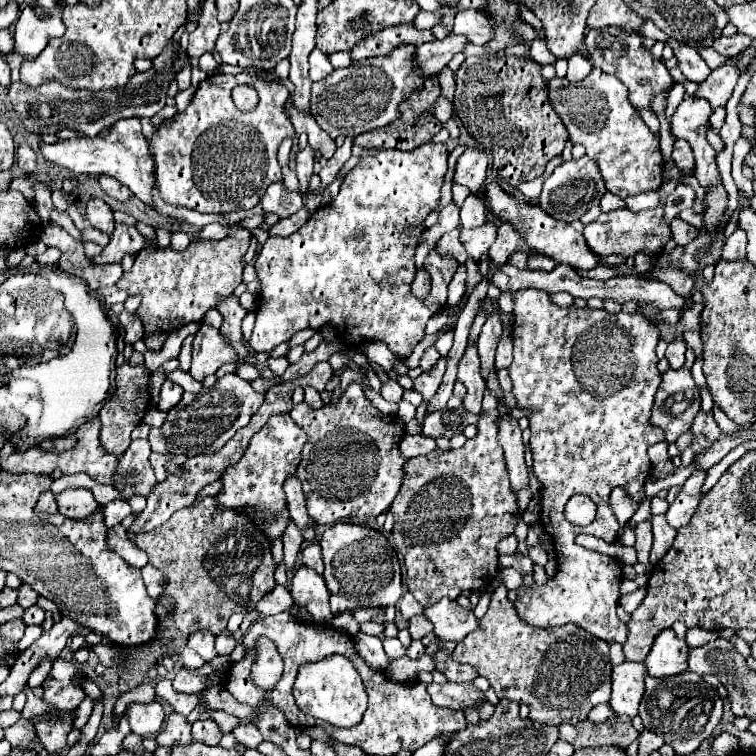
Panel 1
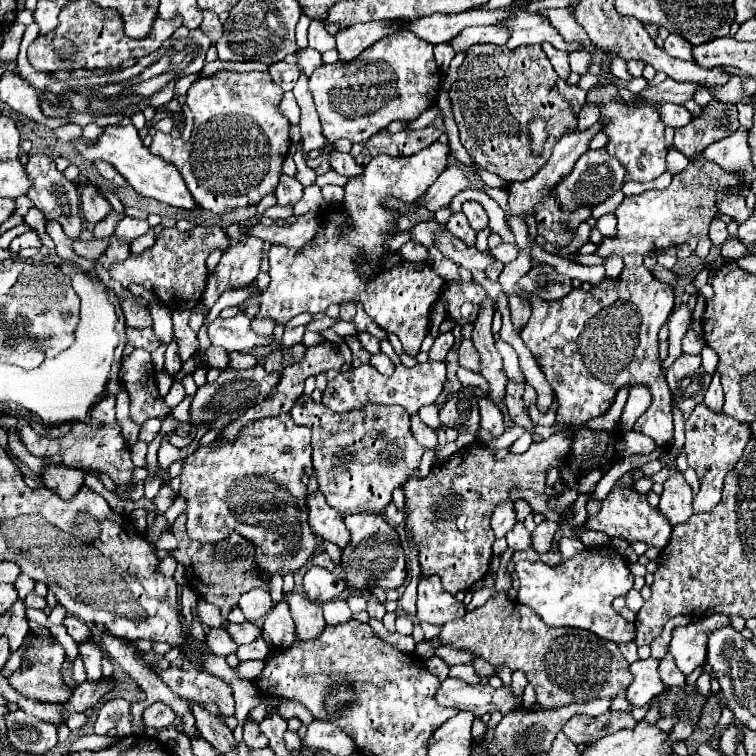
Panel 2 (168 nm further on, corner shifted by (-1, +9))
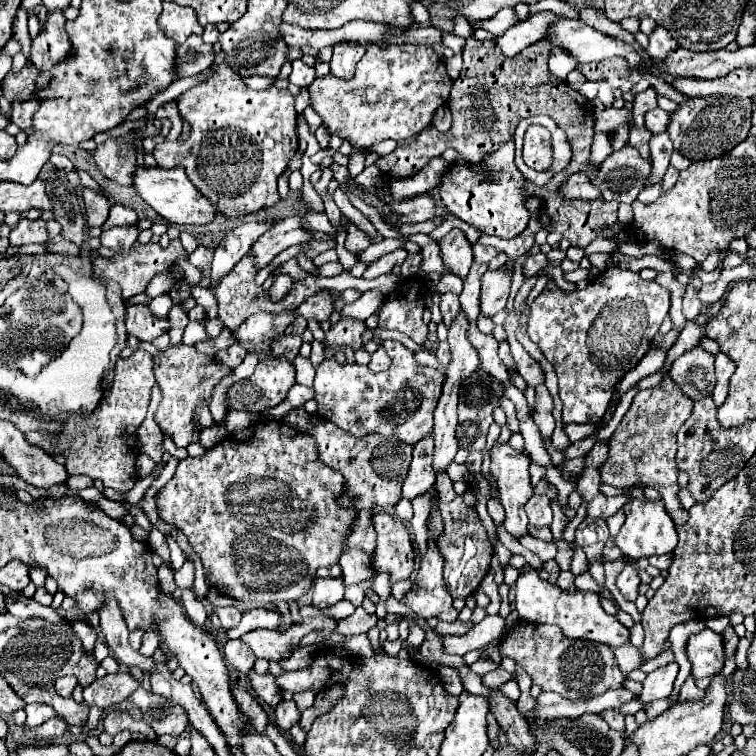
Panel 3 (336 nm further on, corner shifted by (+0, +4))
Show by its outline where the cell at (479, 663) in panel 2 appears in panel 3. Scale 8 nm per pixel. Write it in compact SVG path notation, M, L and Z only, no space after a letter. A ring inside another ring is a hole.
M497 667L495 671L483 675L483 685L485 687L499 687L499 685L511 681L511 679L513 679L513 675L509 671L505 671L503 667Z

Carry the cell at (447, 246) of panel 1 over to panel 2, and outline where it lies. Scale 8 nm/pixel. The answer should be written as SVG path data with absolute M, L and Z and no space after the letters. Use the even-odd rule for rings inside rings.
M432 220L432 222L420 222L412 226L412 240L424 244L424 246L434 246L434 234L440 234L444 230L444 224Z

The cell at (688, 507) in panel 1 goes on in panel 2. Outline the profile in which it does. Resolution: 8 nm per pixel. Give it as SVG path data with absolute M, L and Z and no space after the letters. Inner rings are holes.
M698 404L698 408L694 408L690 418L686 420L686 444L684 444L684 450L688 456L688 466L694 468L696 474L700 476L700 490L692 500L694 514L710 512L718 506L720 496L722 496L724 476L728 474L728 470L734 468L738 458L742 456L742 452L750 440L750 434L752 432L750 432L748 424L742 424L726 414L714 414L704 404Z

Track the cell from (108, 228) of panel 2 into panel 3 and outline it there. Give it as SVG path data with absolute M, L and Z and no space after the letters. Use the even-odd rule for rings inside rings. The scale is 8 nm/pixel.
M113 205L111 213L109 213L109 219L105 221L103 229L111 229L115 225L135 225L137 221L139 221L139 217L133 209L123 207L123 205Z

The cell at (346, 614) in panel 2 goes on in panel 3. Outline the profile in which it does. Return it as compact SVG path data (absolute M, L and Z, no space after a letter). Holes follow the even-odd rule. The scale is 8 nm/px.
M325 617L305 619L305 623L293 625L285 633L277 633L277 631L269 631L269 629L249 631L241 637L241 641L249 645L249 649L257 655L257 659L283 661L283 659L289 659L293 655L293 651L299 647L299 641L305 633L309 633L313 629L333 627L335 623L337 623L335 619L325 619Z

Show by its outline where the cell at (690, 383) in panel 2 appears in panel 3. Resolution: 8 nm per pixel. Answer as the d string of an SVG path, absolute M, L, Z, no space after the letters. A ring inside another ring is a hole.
M701 345L687 351L673 361L669 375L675 383L689 395L689 399L699 399L701 395L711 395L717 379L713 371L715 355L707 353Z

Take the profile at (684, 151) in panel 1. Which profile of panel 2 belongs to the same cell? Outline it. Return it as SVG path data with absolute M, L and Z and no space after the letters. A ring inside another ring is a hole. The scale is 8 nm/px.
M712 100L710 106L704 108L704 114L692 118L692 122L684 128L676 130L674 148L680 150L686 158L700 154L708 144L722 140L738 130L738 112L734 104L722 104Z

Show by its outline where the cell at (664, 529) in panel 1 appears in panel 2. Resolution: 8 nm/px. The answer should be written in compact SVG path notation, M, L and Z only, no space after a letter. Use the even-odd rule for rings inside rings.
M674 474L663 484L658 508L668 518L668 522L676 526L676 524L686 522L692 516L690 500L692 500L690 484L682 478L682 474Z

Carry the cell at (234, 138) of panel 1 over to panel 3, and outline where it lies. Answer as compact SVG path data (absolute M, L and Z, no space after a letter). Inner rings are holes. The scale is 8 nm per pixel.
M229 63L211 65L211 71L215 71L211 77L177 97L179 113L183 113L183 119L191 125L189 139L157 143L153 157L163 169L181 165L191 183L203 195L207 195L207 199L213 201L217 211L225 217L241 217L265 207L273 207L279 201L277 177L287 169L289 161L297 153L297 113L293 107L293 95L277 87L253 91L243 83L241 75L229 67Z

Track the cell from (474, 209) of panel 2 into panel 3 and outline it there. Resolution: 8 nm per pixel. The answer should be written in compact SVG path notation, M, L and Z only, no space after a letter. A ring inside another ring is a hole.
M509 139L497 151L487 153L483 157L483 161L477 163L477 165L463 165L463 163L449 165L441 178L439 188L443 205L455 217L477 227L481 233L497 235L497 237L503 237L503 239L517 237L527 227L531 213L525 207L525 201L529 199L529 195L525 195L525 191L523 191L525 179L519 173L514 159L515 141ZM474 169L493 169L491 173L495 173L495 177L492 181L478 182L474 178L474 173L477 173ZM499 169L503 169L503 171L499 171ZM495 179L499 179L499 181L495 181Z

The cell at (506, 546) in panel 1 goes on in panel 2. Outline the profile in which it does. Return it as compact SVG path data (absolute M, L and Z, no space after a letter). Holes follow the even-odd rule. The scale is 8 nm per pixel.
M504 502L502 506L498 506L498 510L494 510L494 514L492 514L492 530L494 530L496 538L506 536L514 528L516 522L518 522L516 512L510 502Z

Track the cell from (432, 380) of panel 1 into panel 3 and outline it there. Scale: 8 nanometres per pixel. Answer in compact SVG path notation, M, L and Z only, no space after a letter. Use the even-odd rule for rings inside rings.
M383 340L381 346L391 357L391 367L385 373L373 373L357 363L339 365L335 359L321 361L313 383L317 415L355 437L377 433L415 445L433 431L433 411L441 397L443 373L419 365L413 352L399 341Z

